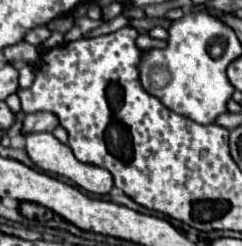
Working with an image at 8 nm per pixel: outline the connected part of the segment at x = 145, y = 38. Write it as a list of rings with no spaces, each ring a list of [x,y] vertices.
[[[142,34],[137,37],[136,45],[138,45],[140,49],[147,49],[151,47],[164,49],[168,43],[166,43],[166,41],[153,39],[148,34]]]

